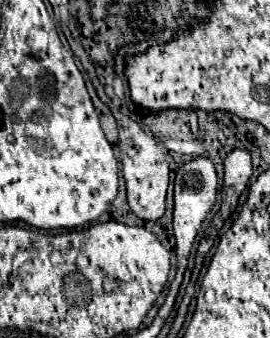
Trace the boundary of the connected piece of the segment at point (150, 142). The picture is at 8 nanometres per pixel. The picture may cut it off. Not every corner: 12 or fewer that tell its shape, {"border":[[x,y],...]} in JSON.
{"border":[[121,113],[127,203],[139,219],[165,213],[167,149]]}

